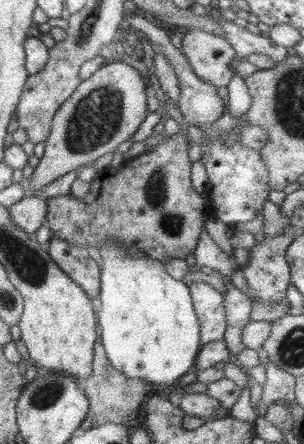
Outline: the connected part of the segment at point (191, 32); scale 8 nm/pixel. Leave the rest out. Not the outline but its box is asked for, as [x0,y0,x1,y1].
[181,28,240,87]

